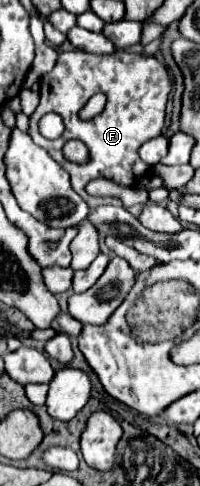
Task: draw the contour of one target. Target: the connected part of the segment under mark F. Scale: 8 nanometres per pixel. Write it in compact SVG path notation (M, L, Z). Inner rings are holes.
M75 49L75 51L59 53L57 65L41 77L39 85L41 85L39 89L41 103L35 109L35 113L29 117L27 133L31 135L31 139L65 167L65 171L71 175L73 189L85 199L89 209L95 209L99 205L121 205L121 199L117 197L93 197L85 193L85 185L91 179L105 177L125 187L137 187L139 181L149 175L151 167L141 161L139 147L145 141L163 133L165 105L173 89L173 81L167 67L155 57L147 57L137 51L117 51L113 55L101 57ZM95 93L107 95L105 109L93 119L81 119L79 111L85 107L87 99L91 99L91 95ZM49 111L59 113L65 121L65 133L57 141L43 139L37 129L37 121L41 119L41 115ZM69 139L79 139L87 145L89 163L83 165L69 163L63 157L63 145Z

